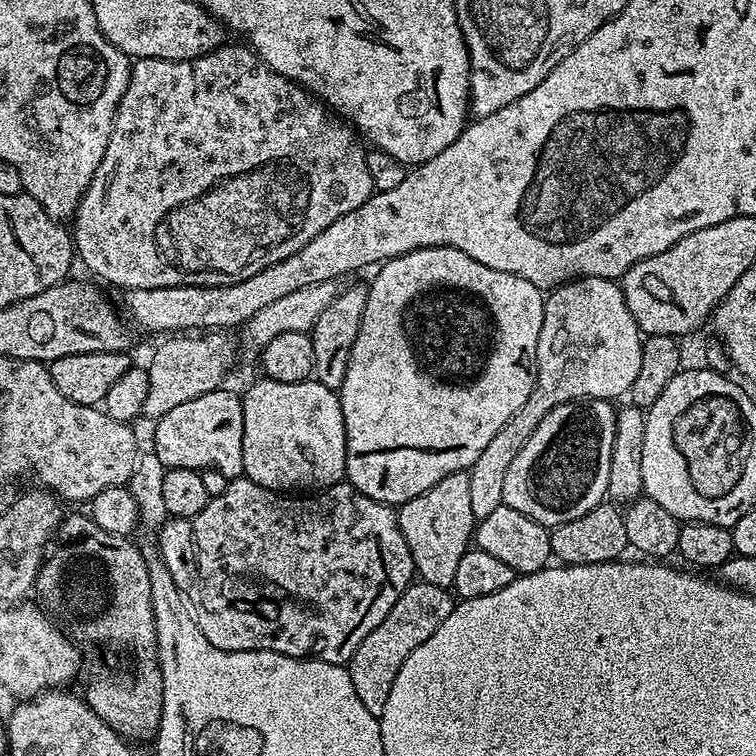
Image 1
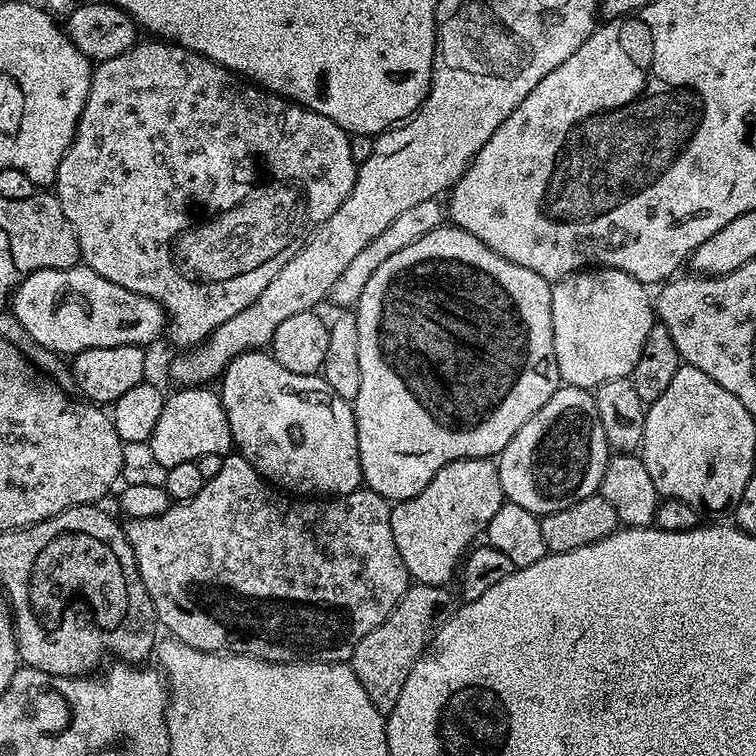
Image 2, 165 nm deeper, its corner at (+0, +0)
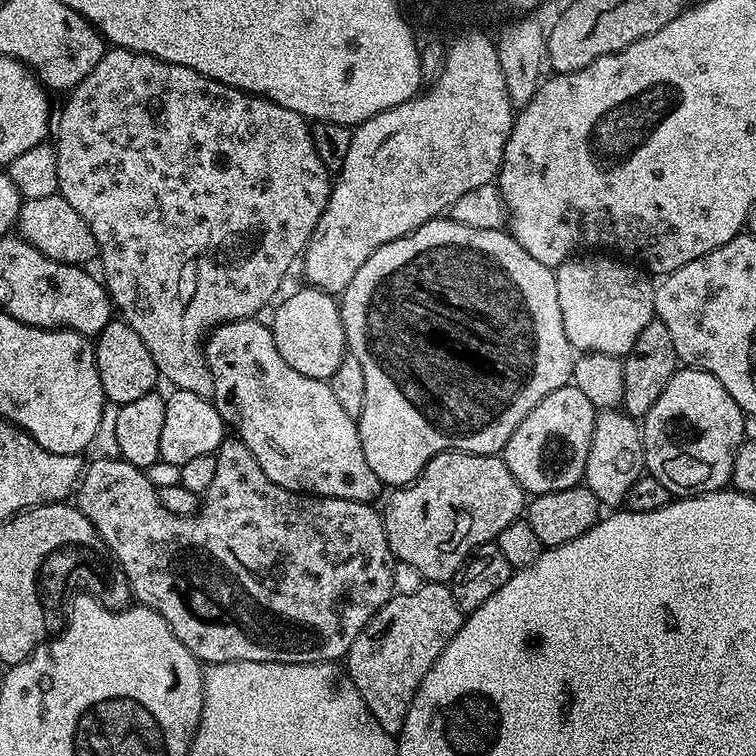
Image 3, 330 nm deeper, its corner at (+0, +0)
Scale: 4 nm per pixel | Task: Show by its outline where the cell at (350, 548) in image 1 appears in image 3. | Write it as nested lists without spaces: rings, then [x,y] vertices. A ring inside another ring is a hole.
[[[235,434],[229,435],[220,443],[215,458],[216,469],[214,479],[210,482],[210,490],[202,493],[200,509],[192,516],[170,514],[170,510],[162,506],[159,491],[149,482],[147,475],[138,474],[138,469],[133,464],[119,458],[96,458],[93,464],[89,463],[85,467],[84,475],[81,476],[74,493],[75,507],[79,508],[82,514],[86,514],[86,518],[90,518],[90,522],[98,530],[105,548],[112,553],[112,559],[119,564],[124,577],[128,580],[128,585],[132,587],[133,597],[143,607],[162,614],[170,630],[174,630],[178,642],[182,642],[182,646],[186,646],[186,650],[193,652],[197,660],[205,665],[225,664],[235,660],[278,662],[279,664],[323,664],[343,661],[348,655],[354,638],[358,638],[366,622],[370,622],[372,615],[382,606],[386,606],[386,602],[391,600],[397,591],[397,565],[394,563],[386,538],[383,515],[377,509],[375,512],[371,503],[363,504],[342,498],[291,492],[288,488],[270,482],[266,478],[266,470],[258,466],[258,458],[250,454],[250,450]]]

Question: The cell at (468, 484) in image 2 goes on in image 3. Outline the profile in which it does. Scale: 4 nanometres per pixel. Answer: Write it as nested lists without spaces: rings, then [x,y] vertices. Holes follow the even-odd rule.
[[[443,452],[430,458],[415,480],[389,492],[392,493],[388,496],[388,505],[382,508],[382,515],[392,555],[401,565],[409,564],[418,575],[424,576],[420,578],[428,582],[451,581],[452,575],[477,546],[495,541],[506,526],[521,519],[526,508],[524,489],[514,474],[510,474],[506,462],[496,454],[483,456],[473,452]]]

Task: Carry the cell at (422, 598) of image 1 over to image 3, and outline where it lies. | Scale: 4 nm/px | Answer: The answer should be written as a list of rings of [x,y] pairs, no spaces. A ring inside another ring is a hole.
[[[424,582],[421,585],[413,592],[401,591],[393,595],[386,606],[377,610],[358,638],[354,638],[346,657],[347,679],[358,690],[362,702],[366,702],[370,714],[374,714],[378,726],[393,738],[399,737],[410,702],[420,689],[422,678],[432,669],[432,660],[424,649],[424,631],[428,623],[432,620],[434,627],[445,628],[448,636],[458,634],[462,623],[460,607],[454,602],[447,583]]]

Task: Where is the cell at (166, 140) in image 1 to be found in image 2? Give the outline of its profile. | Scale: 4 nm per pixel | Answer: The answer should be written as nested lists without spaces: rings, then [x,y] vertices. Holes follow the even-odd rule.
[[[148,38],[145,44],[144,41],[137,42],[130,50],[118,54],[118,58],[101,60],[93,67],[90,94],[86,94],[86,106],[82,110],[80,121],[76,123],[76,137],[66,150],[66,154],[56,171],[54,194],[62,206],[62,214],[66,214],[66,222],[70,222],[70,226],[74,226],[74,234],[78,238],[78,246],[80,247],[81,261],[90,270],[102,274],[102,278],[115,282],[117,286],[126,286],[126,290],[134,290],[136,294],[146,294],[146,298],[154,298],[154,302],[161,304],[166,313],[167,339],[172,339],[177,344],[177,349],[187,350],[203,342],[210,333],[218,330],[218,326],[222,326],[222,322],[230,322],[230,318],[234,318],[234,314],[246,310],[246,306],[250,306],[250,302],[254,302],[254,298],[258,298],[258,294],[262,294],[262,290],[266,290],[266,285],[272,281],[274,274],[278,274],[278,270],[282,270],[282,266],[286,266],[286,262],[290,262],[290,258],[294,258],[294,254],[298,254],[298,250],[302,250],[302,246],[308,241],[308,237],[316,231],[317,226],[326,222],[326,218],[330,218],[330,214],[334,214],[334,210],[338,210],[338,206],[342,206],[342,202],[346,202],[350,190],[356,185],[357,167],[357,162],[352,156],[352,141],[349,133],[337,126],[330,118],[296,103],[295,100],[287,100],[285,96],[278,96],[274,92],[267,91],[263,87],[237,76],[229,68],[215,64],[210,58],[184,48],[181,44],[165,42],[160,38]]]

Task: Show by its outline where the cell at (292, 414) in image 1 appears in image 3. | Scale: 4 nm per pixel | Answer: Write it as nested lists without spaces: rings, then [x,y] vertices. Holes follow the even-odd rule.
[[[249,318],[247,320],[235,320],[229,324],[220,324],[212,329],[206,337],[204,357],[208,360],[210,374],[214,382],[214,390],[210,399],[215,404],[218,414],[224,420],[225,425],[240,437],[240,441],[250,450],[250,454],[254,454],[254,458],[258,458],[258,466],[262,466],[262,470],[266,470],[266,478],[270,482],[274,482],[283,488],[288,488],[291,492],[342,498],[343,500],[353,500],[363,504],[375,501],[375,496],[382,491],[382,485],[378,474],[374,474],[374,470],[370,470],[370,462],[366,462],[366,454],[362,450],[360,429],[357,421],[350,414],[346,414],[346,410],[342,410],[342,405],[334,399],[334,390],[331,383],[315,380],[314,378],[306,378],[306,374],[298,374],[298,370],[294,370],[294,366],[286,366],[282,354],[278,354],[278,346],[274,346],[271,327],[267,323],[259,324],[258,321],[259,319]]]

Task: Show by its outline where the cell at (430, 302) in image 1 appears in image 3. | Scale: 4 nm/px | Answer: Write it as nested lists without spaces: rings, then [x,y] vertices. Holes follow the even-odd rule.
[[[451,218],[427,220],[410,234],[374,250],[374,254],[362,262],[362,270],[350,278],[350,286],[346,286],[338,303],[347,351],[358,358],[362,374],[366,377],[366,406],[362,406],[362,414],[358,417],[362,450],[366,454],[366,462],[370,462],[370,470],[378,474],[384,486],[409,484],[424,469],[426,462],[430,462],[430,458],[443,452],[473,452],[483,456],[503,453],[506,442],[514,430],[518,430],[526,414],[530,414],[542,398],[565,387],[572,378],[574,349],[566,338],[566,326],[562,326],[562,306],[558,306],[555,271],[542,266],[538,258],[530,258],[512,235],[499,228],[474,230],[474,226],[462,226]]]

